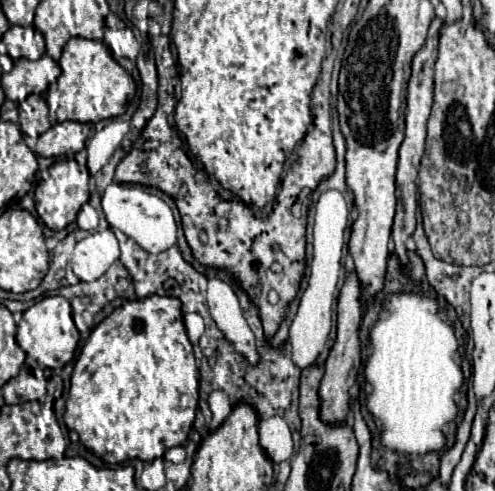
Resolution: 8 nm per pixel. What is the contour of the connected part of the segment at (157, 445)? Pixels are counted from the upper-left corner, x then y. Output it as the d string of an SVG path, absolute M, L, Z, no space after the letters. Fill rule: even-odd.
M150 296L146 300L132 300L122 304L120 308L116 308L108 318L104 318L90 334L90 338L86 340L76 364L74 364L74 372L72 372L72 386L70 386L70 394L66 400L66 412L64 412L64 422L68 428L76 430L82 444L92 450L98 458L102 458L104 462L112 462L112 464L122 464L126 460L144 460L150 462L154 458L164 456L164 452L168 448L174 446L184 446L188 440L188 432L192 430L194 424L194 416L196 416L196 408L198 408L198 372L196 372L196 360L194 360L194 350L192 344L186 336L186 328L182 322L182 304L178 298L172 296Z

